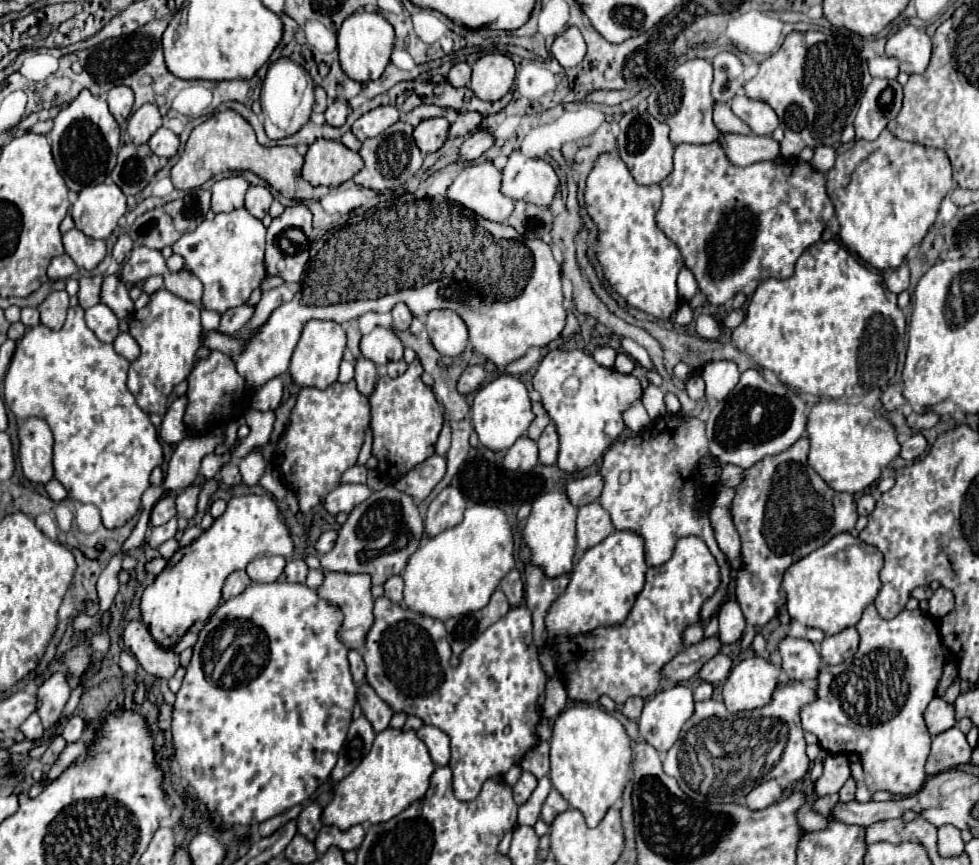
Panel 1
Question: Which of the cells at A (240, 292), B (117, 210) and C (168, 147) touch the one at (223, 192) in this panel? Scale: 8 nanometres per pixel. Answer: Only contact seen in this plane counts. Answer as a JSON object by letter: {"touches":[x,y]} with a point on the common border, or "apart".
{"A":{"touches":[231,211]},"B":"apart","C":"apart"}

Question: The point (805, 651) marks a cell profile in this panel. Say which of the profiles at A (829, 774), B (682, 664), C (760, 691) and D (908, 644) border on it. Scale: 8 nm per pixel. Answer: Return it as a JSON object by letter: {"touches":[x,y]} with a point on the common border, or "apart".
{"A":"apart","B":"apart","C":{"touches":[781,667]},"D":{"touches":[819,671]}}

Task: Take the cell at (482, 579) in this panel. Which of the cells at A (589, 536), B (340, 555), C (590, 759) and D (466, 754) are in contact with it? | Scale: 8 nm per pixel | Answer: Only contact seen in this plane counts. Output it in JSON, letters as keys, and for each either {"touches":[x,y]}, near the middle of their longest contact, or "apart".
{"A":"apart","B":{"touches":[411,555]},"C":"apart","D":{"touches":[422,614]}}

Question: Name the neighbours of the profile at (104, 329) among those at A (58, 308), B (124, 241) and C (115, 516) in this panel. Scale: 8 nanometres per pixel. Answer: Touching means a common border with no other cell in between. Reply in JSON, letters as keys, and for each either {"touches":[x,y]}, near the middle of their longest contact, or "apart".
{"A":"apart","B":"apart","C":{"touches":[93,331]}}

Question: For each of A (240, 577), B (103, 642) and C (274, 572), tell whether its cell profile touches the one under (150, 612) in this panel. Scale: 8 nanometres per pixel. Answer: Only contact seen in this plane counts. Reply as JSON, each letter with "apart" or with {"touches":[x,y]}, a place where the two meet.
{"A":{"touches":[225,581]},"B":"apart","C":{"touches":[265,555]}}

